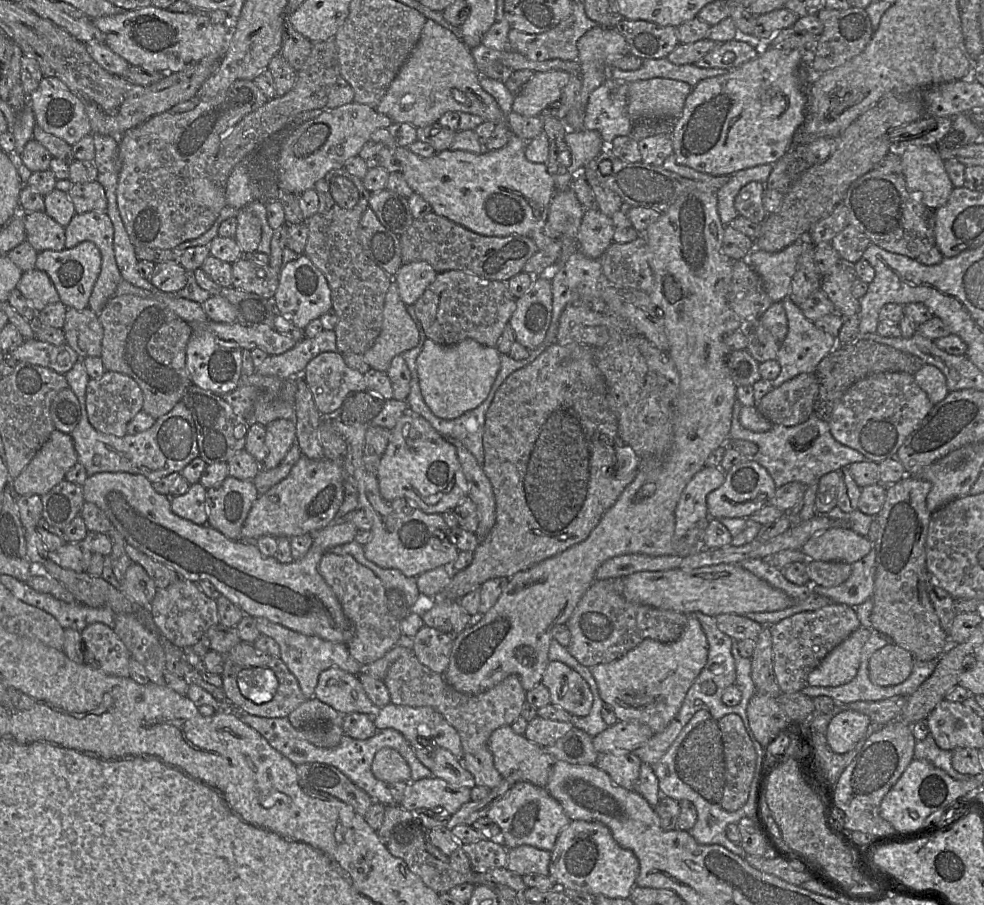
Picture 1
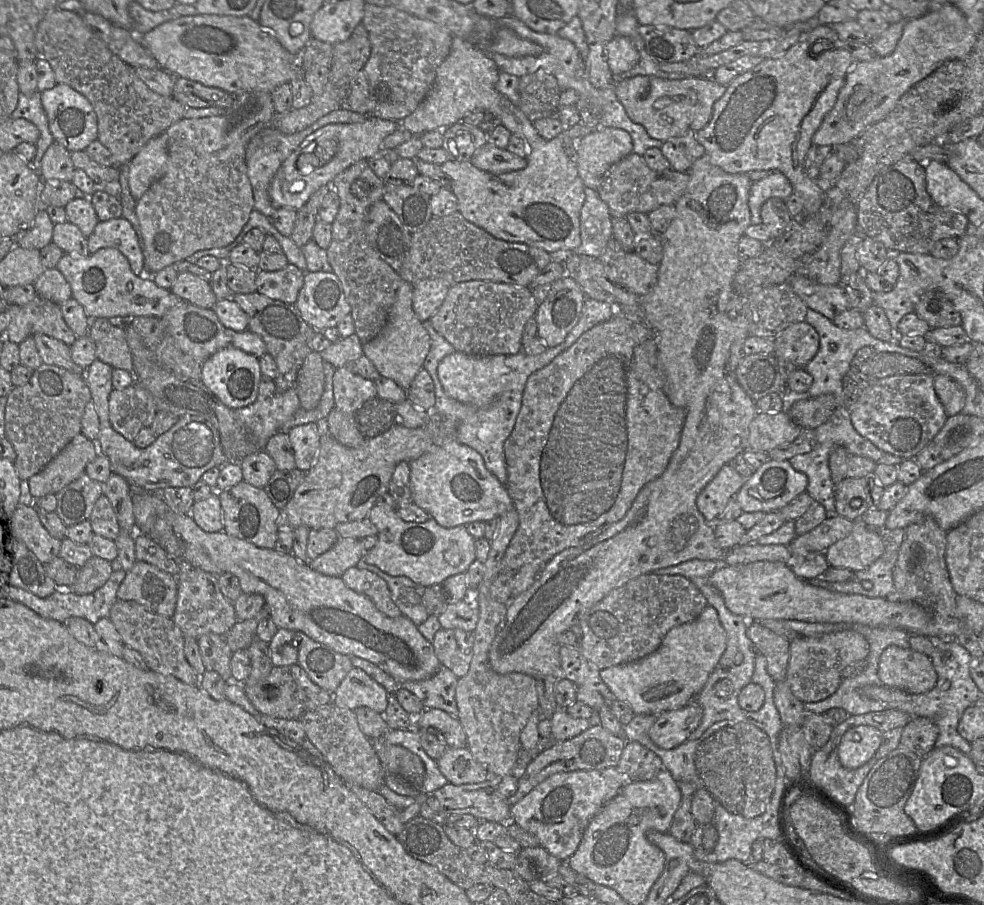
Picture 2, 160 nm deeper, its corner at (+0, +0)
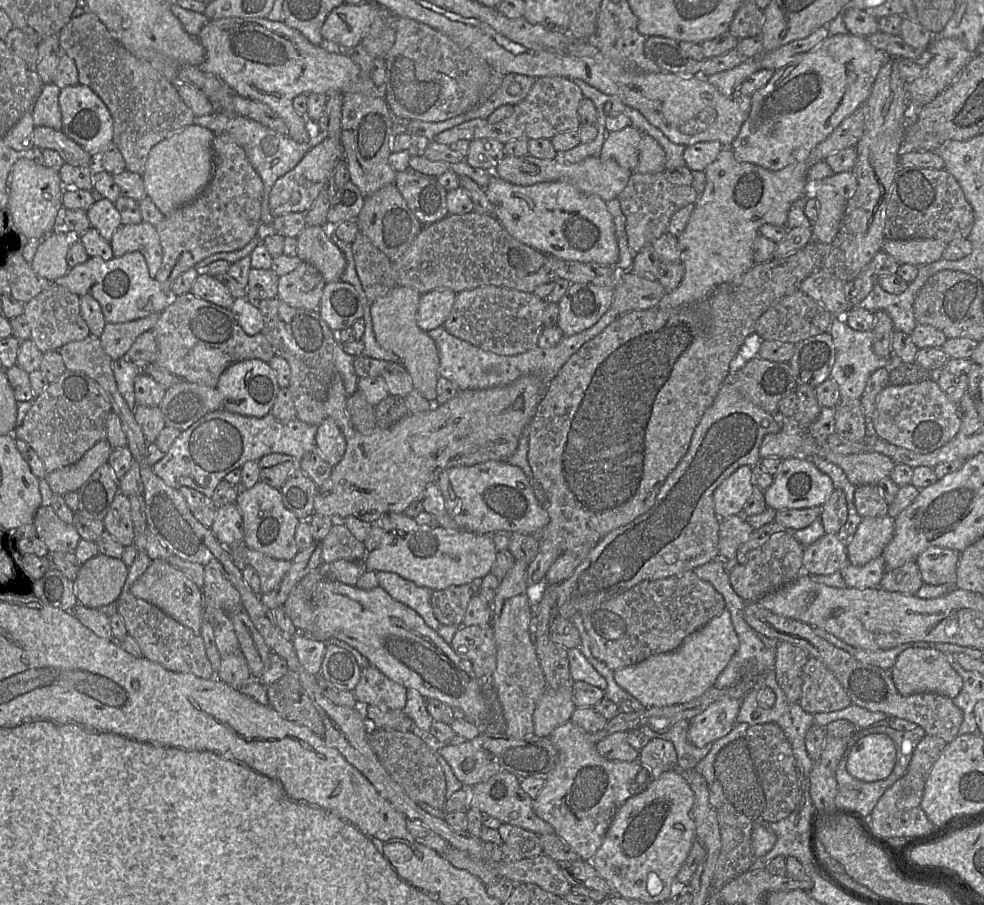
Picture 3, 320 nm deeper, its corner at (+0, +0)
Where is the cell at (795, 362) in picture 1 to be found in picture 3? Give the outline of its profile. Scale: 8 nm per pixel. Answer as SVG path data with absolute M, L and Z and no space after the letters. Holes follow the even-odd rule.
M844 317L833 318L828 333L836 349L835 363L829 379L833 379L838 384L841 403L859 400L867 381L876 370L897 363L896 360L884 360L876 355L873 349L875 336L872 330L854 330L846 323Z

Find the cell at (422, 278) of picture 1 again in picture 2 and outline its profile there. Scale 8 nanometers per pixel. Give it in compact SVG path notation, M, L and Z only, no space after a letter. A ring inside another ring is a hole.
M423 279L413 285L412 307L421 322L428 321L436 313L450 286L441 279Z

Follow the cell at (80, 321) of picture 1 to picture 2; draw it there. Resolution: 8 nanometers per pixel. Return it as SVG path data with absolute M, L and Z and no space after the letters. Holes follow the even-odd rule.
M107 318L90 321L87 335L96 345L97 360L133 373L133 357L127 346L125 328L113 326Z

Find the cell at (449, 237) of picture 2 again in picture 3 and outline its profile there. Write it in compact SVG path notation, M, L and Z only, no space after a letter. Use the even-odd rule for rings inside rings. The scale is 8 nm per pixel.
M475 211L448 215L423 226L406 253L393 262L393 277L397 286L412 288L421 295L441 288L457 294L482 286L533 293L548 273L544 253L512 237L495 217Z

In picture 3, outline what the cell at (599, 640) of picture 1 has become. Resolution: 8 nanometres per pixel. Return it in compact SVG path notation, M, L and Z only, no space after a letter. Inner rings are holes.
M688 570L681 574L677 574L667 578L643 581L635 585L631 589L625 591L624 593L619 594L615 598L602 602L592 608L589 608L581 614L582 614L584 627L589 636L591 653L596 659L604 663L608 668L615 671L615 670L636 664L638 662L641 662L652 655L661 654L661 653L675 650L677 647L680 646L680 644L688 635L690 635L691 633L703 627L712 618L720 615L724 611L724 609L726 609L725 600L723 596L713 587L713 585L707 581L700 579L696 575L694 570Z

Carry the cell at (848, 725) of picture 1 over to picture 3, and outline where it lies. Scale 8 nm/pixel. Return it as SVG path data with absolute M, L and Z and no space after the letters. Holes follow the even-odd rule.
M872 733L860 738L850 749L846 768L857 780L877 782L893 771L896 756L896 746L889 736Z

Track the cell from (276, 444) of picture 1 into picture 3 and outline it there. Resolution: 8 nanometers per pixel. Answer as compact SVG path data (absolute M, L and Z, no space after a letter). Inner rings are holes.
M331 418L317 426L315 443L320 457L332 466L342 459L346 450L346 440Z

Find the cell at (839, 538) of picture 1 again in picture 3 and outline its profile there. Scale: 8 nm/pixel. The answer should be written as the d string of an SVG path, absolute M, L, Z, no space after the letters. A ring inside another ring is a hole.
M885 515L880 517L862 518L857 530L847 541L848 563L854 566L862 566L882 554L884 548L891 540L894 533L894 518Z

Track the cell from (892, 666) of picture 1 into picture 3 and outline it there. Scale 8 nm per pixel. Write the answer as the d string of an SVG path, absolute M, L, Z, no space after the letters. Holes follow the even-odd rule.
M907 648L898 655L890 672L897 690L903 695L932 692L953 699L963 685L961 676L952 668L947 655L936 649Z

